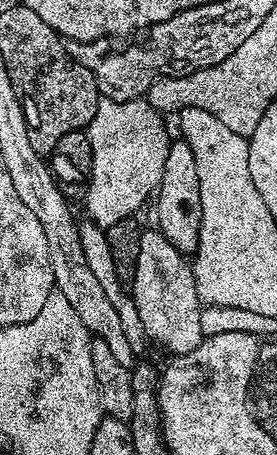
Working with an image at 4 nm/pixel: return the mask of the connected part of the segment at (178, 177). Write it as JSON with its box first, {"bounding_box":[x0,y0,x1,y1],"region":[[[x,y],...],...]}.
{"bounding_box":[154,139,202,255],"region":[[[183,139],[171,142],[161,183],[154,193],[158,232],[184,255],[195,254],[202,227],[202,202],[194,152]]]}

